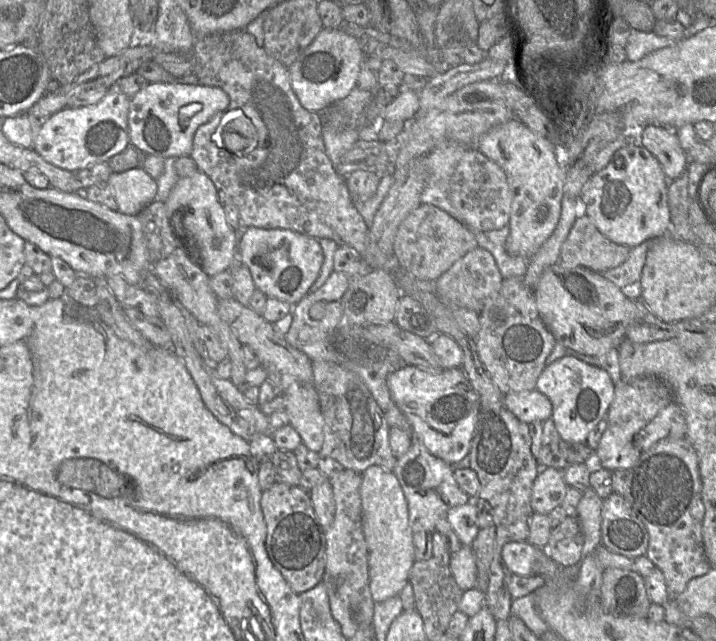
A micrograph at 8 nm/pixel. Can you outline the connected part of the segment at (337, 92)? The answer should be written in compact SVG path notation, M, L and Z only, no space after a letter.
M323 27L288 67L291 87L305 109L321 113L331 103L345 98L356 86L364 59L366 55L355 37L346 33L341 27Z

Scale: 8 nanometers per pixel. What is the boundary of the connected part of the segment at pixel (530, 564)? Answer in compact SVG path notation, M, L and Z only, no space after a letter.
M528 541L510 542L503 546L501 560L508 573L536 575L535 563L539 559L539 552L543 552L543 549Z

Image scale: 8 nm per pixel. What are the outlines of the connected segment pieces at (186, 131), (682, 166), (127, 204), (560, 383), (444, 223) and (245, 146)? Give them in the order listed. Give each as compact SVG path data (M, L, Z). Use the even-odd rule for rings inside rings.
M148 83L130 98L128 134L130 144L146 155L163 158L189 156L197 128L228 107L229 97L219 87L200 84Z
M647 125L642 129L641 143L659 161L669 181L677 179L686 171L689 159L674 129Z
M143 168L113 172L107 182L121 214L137 216L156 198L156 181Z
M566 355L545 366L536 382L536 389L552 404L551 419L560 437L567 442L586 443L588 433L601 419L606 418L615 384L602 368Z
M421 203L400 223L393 242L393 254L400 270L421 280L435 281L458 259L477 247L472 230L464 223L434 205Z
M246 116L230 121L224 127L221 137L224 148L237 156L252 151L258 142L257 130Z

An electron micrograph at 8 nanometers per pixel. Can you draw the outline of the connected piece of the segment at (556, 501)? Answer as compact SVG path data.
M546 467L540 471L532 486L533 513L547 515L555 507L561 506L567 487L563 478L563 470Z

